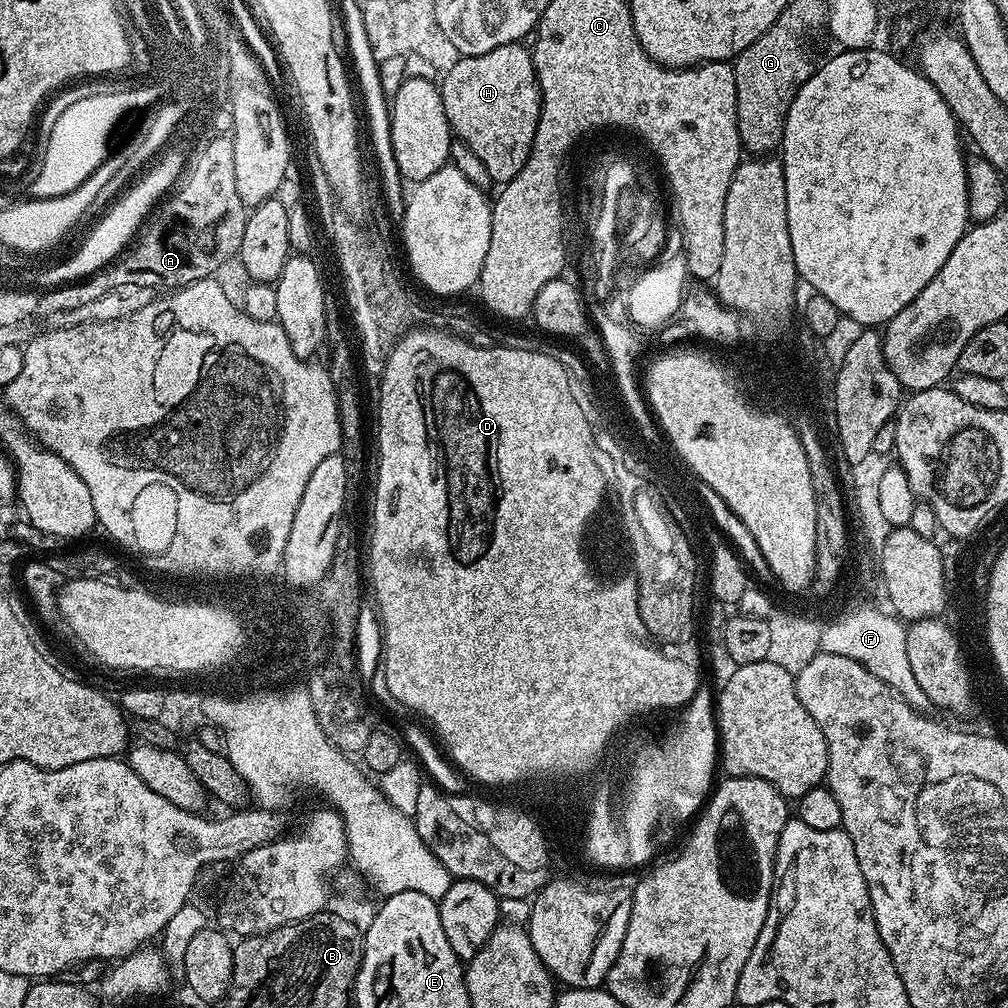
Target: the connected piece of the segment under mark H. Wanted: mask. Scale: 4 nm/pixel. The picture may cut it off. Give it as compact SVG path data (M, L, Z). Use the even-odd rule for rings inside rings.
M520 42L512 43L500 45L486 54L461 55L460 61L444 73L438 84L442 106L455 139L470 146L470 150L478 154L478 159L482 161L482 166L486 166L492 181L500 186L513 180L526 166L540 117L540 80L536 77L532 53L523 46Z

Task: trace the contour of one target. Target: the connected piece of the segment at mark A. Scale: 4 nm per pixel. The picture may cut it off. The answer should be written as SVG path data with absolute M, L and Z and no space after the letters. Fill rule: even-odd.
M216 134L213 137L213 140L206 141L204 145L200 144L192 152L178 187L152 210L128 247L114 261L92 275L45 291L45 296L40 296L38 300L39 315L50 318L59 312L75 310L78 306L102 298L102 294L110 294L110 290L118 290L118 286L146 286L153 290L185 288L187 284L215 277L216 271L231 256L233 259L239 253L248 212L242 198L238 198L238 182L234 178L234 146L227 135Z

